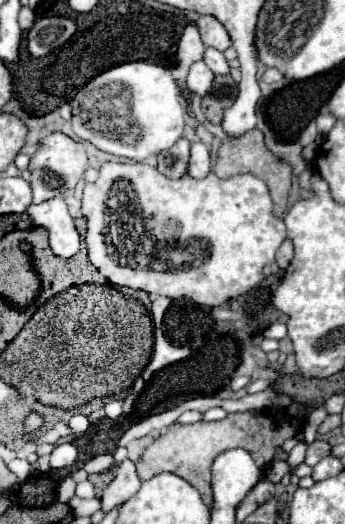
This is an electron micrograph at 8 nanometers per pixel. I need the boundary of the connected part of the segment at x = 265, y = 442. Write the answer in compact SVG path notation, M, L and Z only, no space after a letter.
M244 411L244 413L228 413L222 421L210 421L210 423L192 423L192 425L170 425L164 435L160 435L158 441L154 441L138 465L138 475L142 481L150 479L158 473L174 473L188 483L192 483L206 505L214 505L214 495L210 489L210 465L214 463L214 457L224 453L232 447L244 447L250 455L254 455L254 461L260 469L266 469L272 463L274 449L280 447L288 437L296 435L302 429L302 423L298 417L284 415L280 411Z

